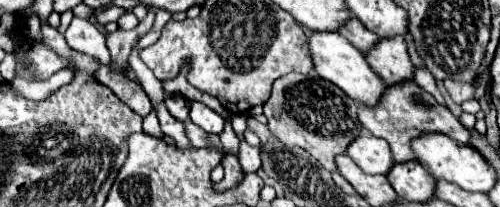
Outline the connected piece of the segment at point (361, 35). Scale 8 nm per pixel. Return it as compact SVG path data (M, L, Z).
M352 19L350 23L346 23L340 31L342 37L346 37L356 49L360 49L362 53L368 53L372 47L376 47L376 41L380 41L372 31L368 31L358 19Z

